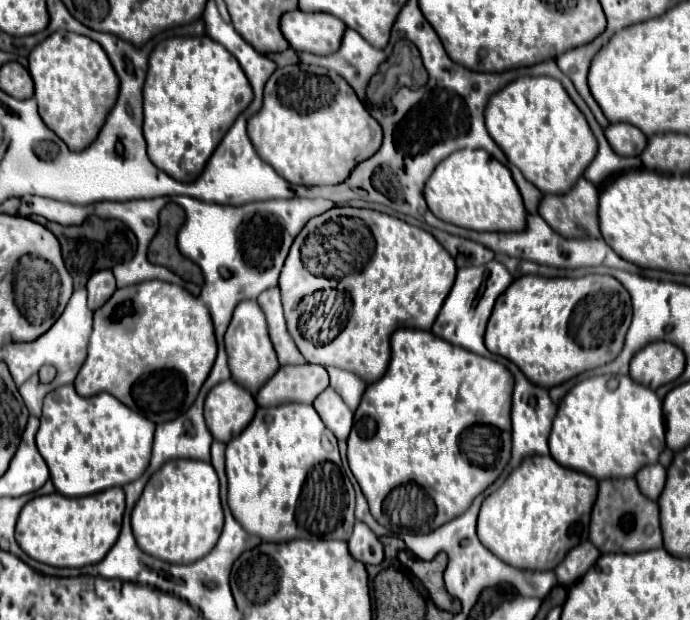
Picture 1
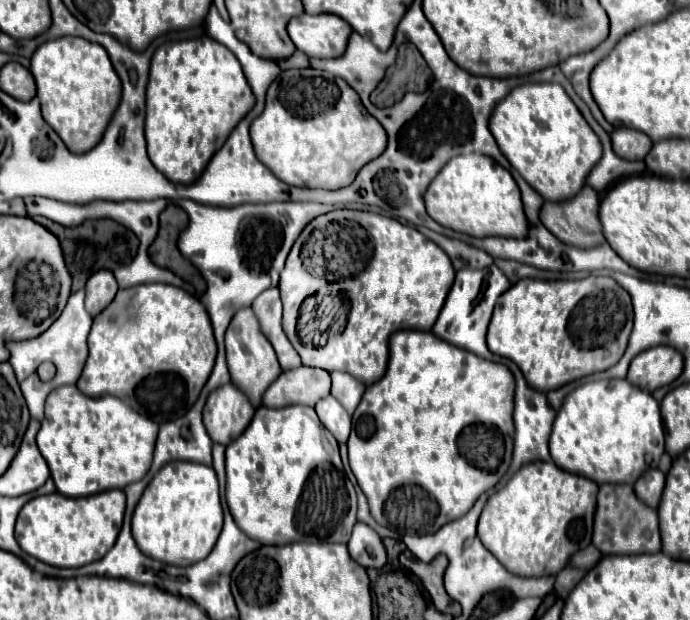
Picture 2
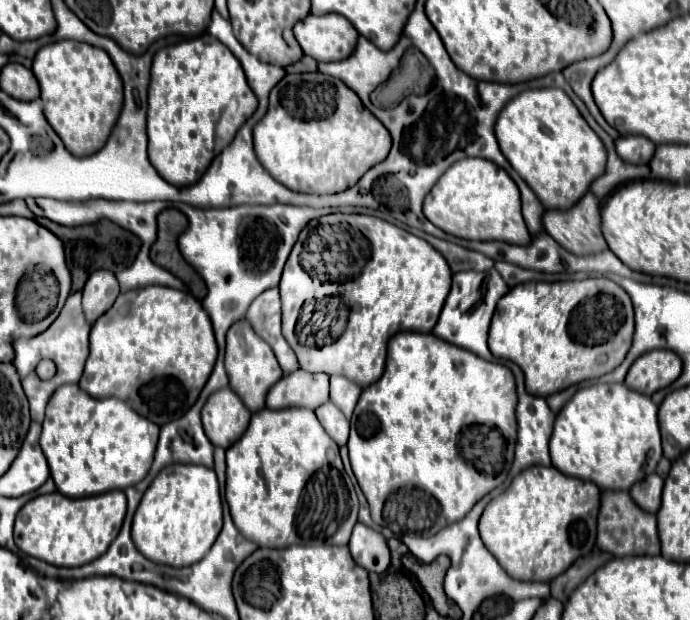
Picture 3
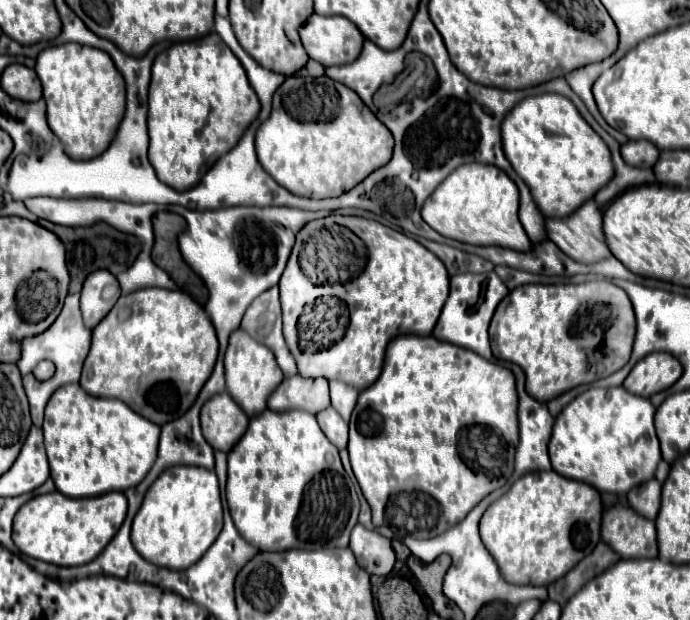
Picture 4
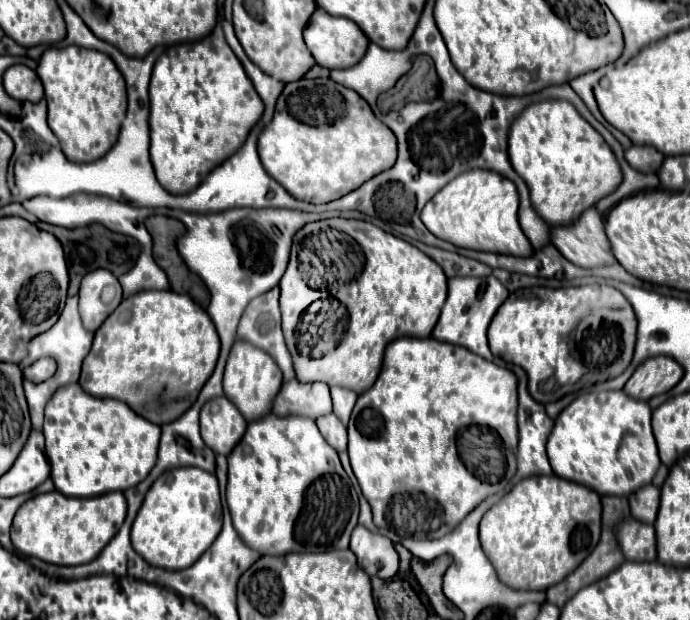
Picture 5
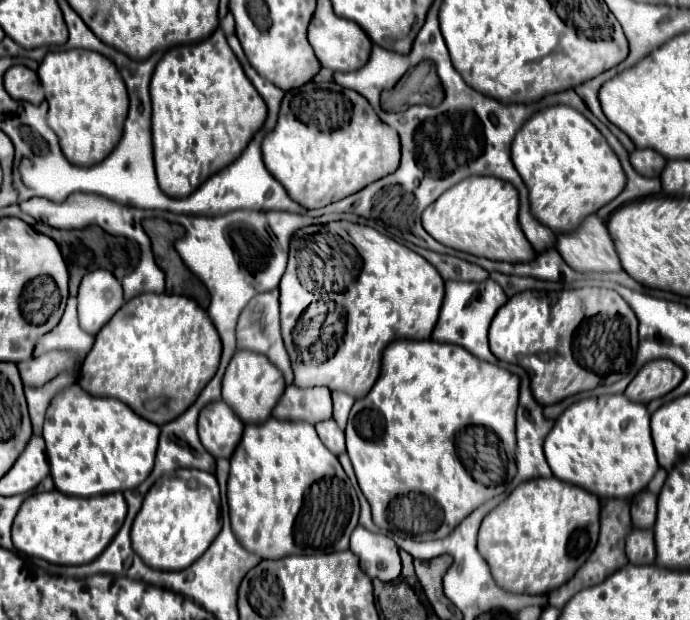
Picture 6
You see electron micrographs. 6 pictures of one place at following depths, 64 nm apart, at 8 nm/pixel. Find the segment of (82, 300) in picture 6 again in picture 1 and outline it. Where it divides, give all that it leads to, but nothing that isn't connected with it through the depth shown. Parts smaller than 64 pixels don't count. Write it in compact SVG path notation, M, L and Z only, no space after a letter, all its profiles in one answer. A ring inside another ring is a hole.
M98 270L88 280L88 306L90 310L98 310L116 290L116 280L112 270Z

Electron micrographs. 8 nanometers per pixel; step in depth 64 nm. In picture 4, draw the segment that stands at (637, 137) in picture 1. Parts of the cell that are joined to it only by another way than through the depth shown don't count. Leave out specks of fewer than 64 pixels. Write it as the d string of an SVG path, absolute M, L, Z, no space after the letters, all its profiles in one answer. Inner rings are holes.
M628 140L626 144L622 144L620 154L622 154L624 162L630 162L630 166L652 168L660 150L648 140Z

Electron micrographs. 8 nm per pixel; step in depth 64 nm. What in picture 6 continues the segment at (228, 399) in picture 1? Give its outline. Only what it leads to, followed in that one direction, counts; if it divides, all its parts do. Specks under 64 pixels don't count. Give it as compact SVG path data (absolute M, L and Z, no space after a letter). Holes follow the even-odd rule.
M224 400L210 402L200 410L198 434L204 448L214 458L230 458L242 438L242 432L244 432L242 420Z

